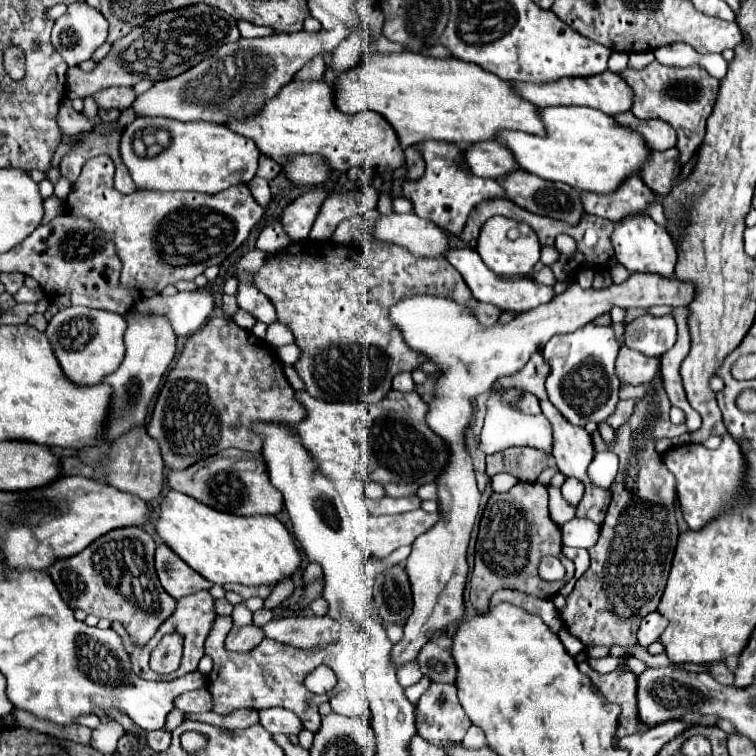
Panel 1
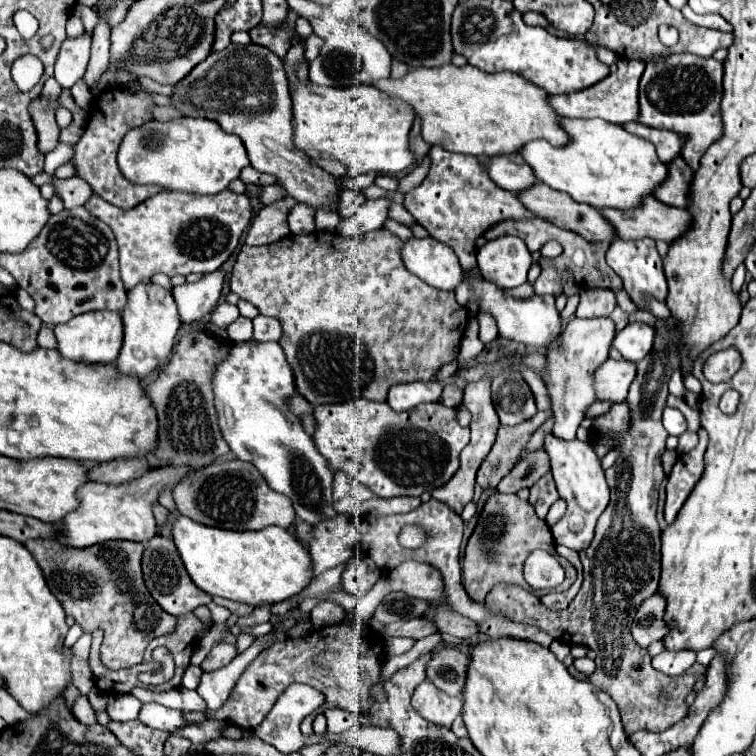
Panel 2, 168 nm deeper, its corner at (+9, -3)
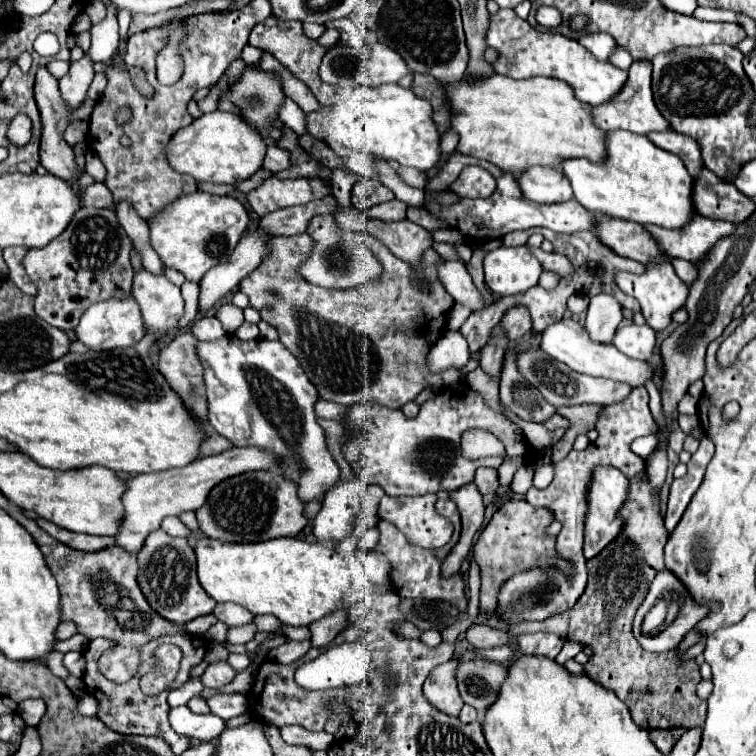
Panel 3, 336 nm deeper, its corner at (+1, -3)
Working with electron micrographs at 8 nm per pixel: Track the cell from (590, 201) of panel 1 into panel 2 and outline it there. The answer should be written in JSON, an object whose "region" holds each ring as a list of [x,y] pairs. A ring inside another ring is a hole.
{"region":[[[653,196],[645,198],[645,204],[641,204],[641,208],[633,208],[633,212],[617,212],[605,208],[601,214],[615,226],[621,240],[651,238],[671,244],[691,226],[689,210],[661,204]]]}

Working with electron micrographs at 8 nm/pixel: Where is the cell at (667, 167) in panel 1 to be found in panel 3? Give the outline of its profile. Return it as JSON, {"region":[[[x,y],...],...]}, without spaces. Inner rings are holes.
{"region":[[[703,168],[695,178],[693,208],[701,216],[739,224],[751,216],[755,204],[731,182],[725,182],[707,168]]]}

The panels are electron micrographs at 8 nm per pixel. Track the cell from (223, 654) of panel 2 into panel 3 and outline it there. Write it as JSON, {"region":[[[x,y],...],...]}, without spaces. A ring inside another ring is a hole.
{"region":[[[213,662],[213,664],[207,666],[205,674],[201,676],[203,684],[207,688],[215,688],[215,690],[221,688],[223,684],[231,682],[233,678],[235,678],[235,670],[233,670],[233,666],[229,662]]]}

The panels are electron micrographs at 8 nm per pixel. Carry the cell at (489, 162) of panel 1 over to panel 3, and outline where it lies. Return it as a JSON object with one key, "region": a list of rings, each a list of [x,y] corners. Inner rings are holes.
{"region":[[[527,168],[519,176],[519,188],[533,202],[565,202],[573,198],[569,180],[557,168]]]}

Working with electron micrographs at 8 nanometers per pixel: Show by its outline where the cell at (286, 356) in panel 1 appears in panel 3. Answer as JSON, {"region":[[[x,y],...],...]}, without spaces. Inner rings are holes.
{"region":[[[227,334],[225,338],[213,342],[199,342],[197,354],[201,364],[205,366],[209,422],[213,430],[233,442],[233,446],[255,446],[273,452],[283,468],[283,474],[297,484],[299,498],[305,504],[313,500],[323,500],[323,496],[339,482],[339,466],[327,450],[325,432],[317,424],[313,412],[313,404],[319,400],[319,394],[305,376],[295,356],[287,352],[281,342],[269,342],[265,338],[243,342],[237,340],[233,334]]]}

